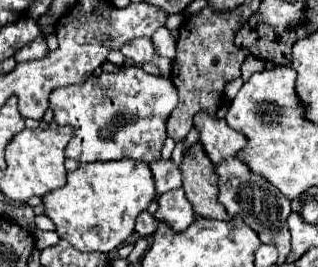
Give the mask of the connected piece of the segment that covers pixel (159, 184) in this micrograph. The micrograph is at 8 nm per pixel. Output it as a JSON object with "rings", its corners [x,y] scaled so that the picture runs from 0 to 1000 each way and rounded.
{"rings":[[[497,599],[484,614],[472,614],[478,637],[478,667],[484,667],[484,704],[491,704],[491,742],[509,734],[516,719],[553,712],[572,697],[572,659],[566,637],[541,614],[541,599]]]}

